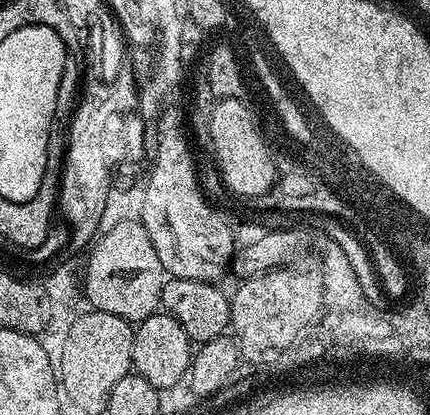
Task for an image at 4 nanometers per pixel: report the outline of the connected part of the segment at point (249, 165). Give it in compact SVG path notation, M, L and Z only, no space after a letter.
M221 100L212 104L207 126L210 129L212 158L217 158L221 179L242 200L255 199L267 194L276 182L276 169L272 163L265 163L263 149L257 147L257 131L249 131L249 113L239 101Z

